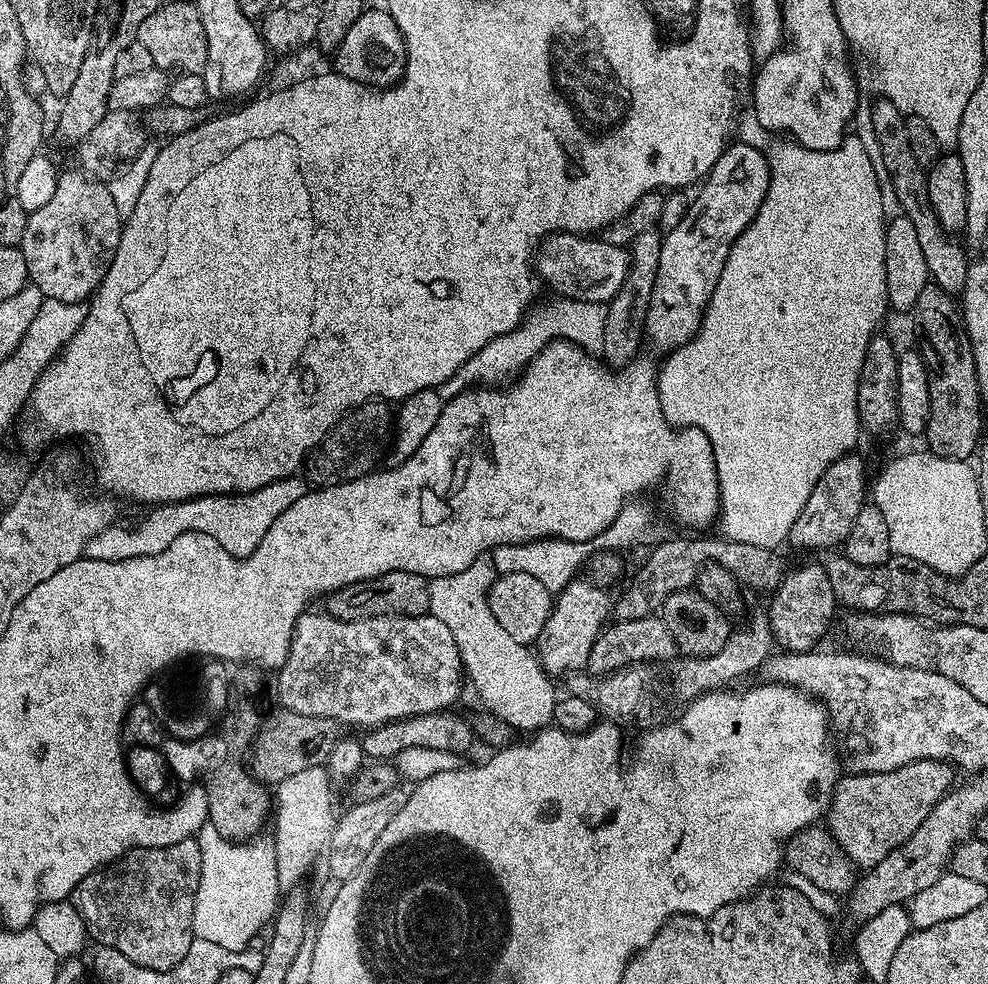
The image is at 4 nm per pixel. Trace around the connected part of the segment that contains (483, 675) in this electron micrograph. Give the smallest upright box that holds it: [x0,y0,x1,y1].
[427,554,558,734]

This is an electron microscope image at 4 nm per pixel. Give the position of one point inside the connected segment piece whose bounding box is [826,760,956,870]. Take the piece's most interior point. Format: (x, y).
(908, 794)

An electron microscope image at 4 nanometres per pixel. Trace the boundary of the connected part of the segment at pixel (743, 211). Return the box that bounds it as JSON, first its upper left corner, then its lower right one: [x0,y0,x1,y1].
[646,142,768,350]

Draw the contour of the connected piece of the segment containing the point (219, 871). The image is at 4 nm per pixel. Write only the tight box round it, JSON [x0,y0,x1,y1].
[192,826,282,954]

